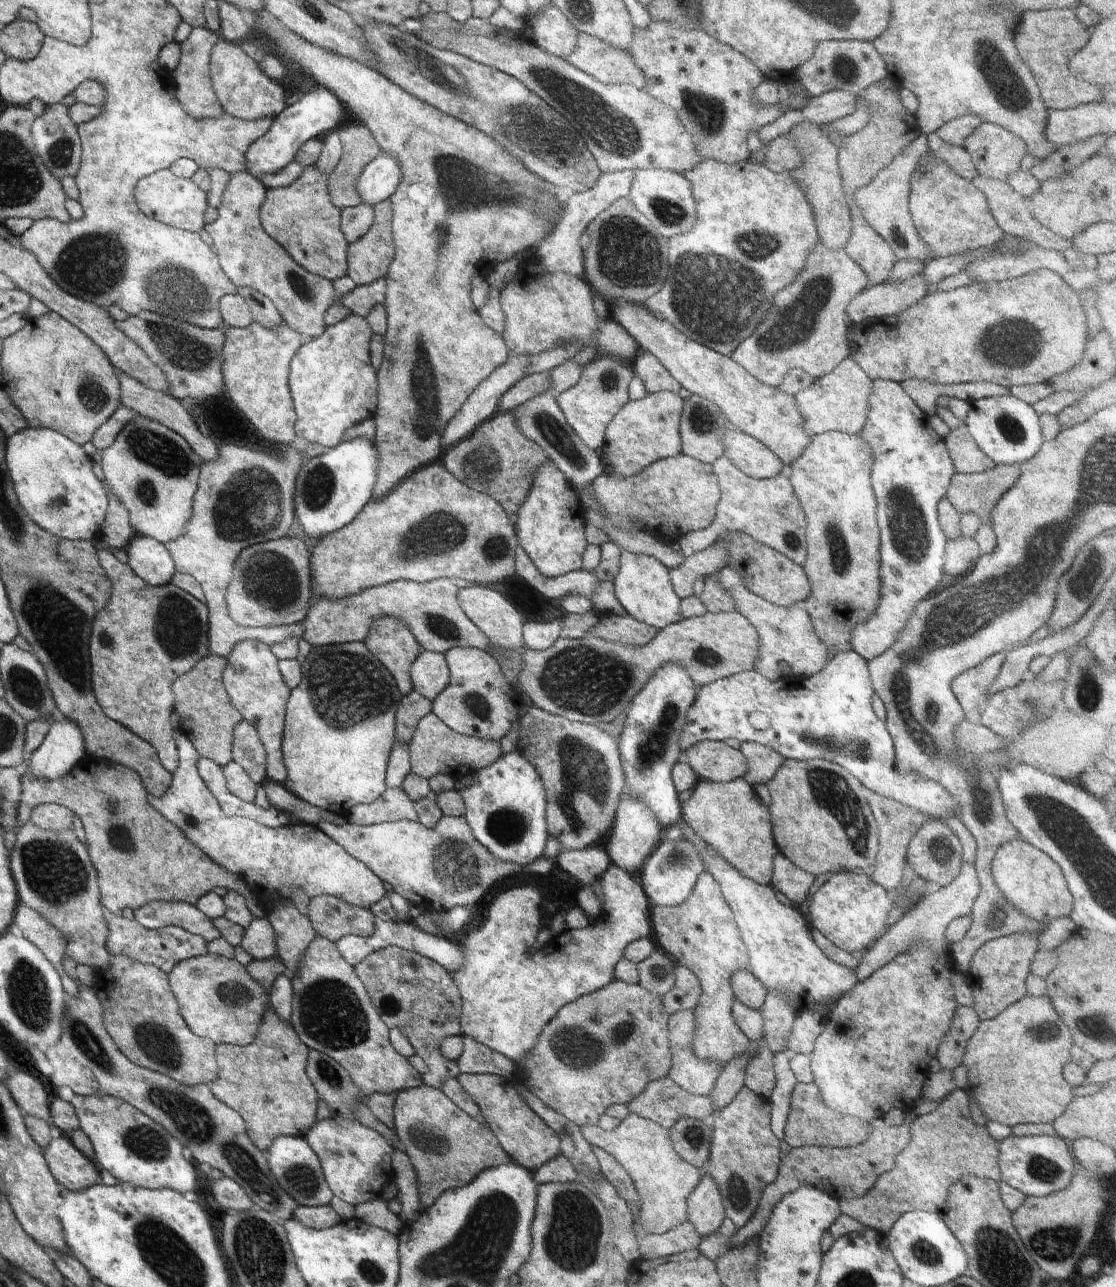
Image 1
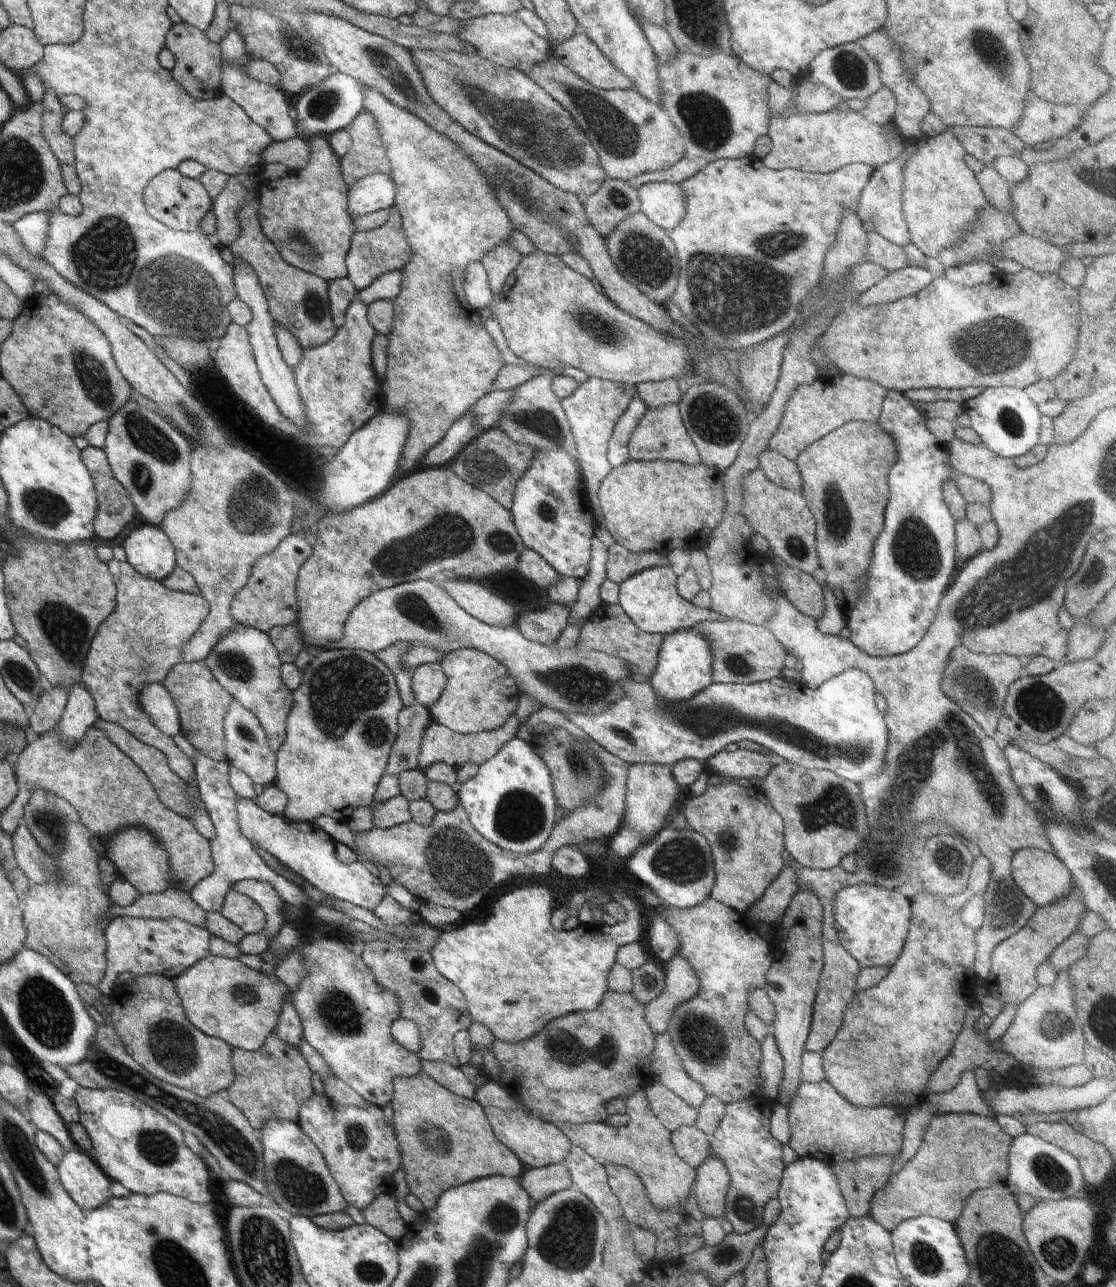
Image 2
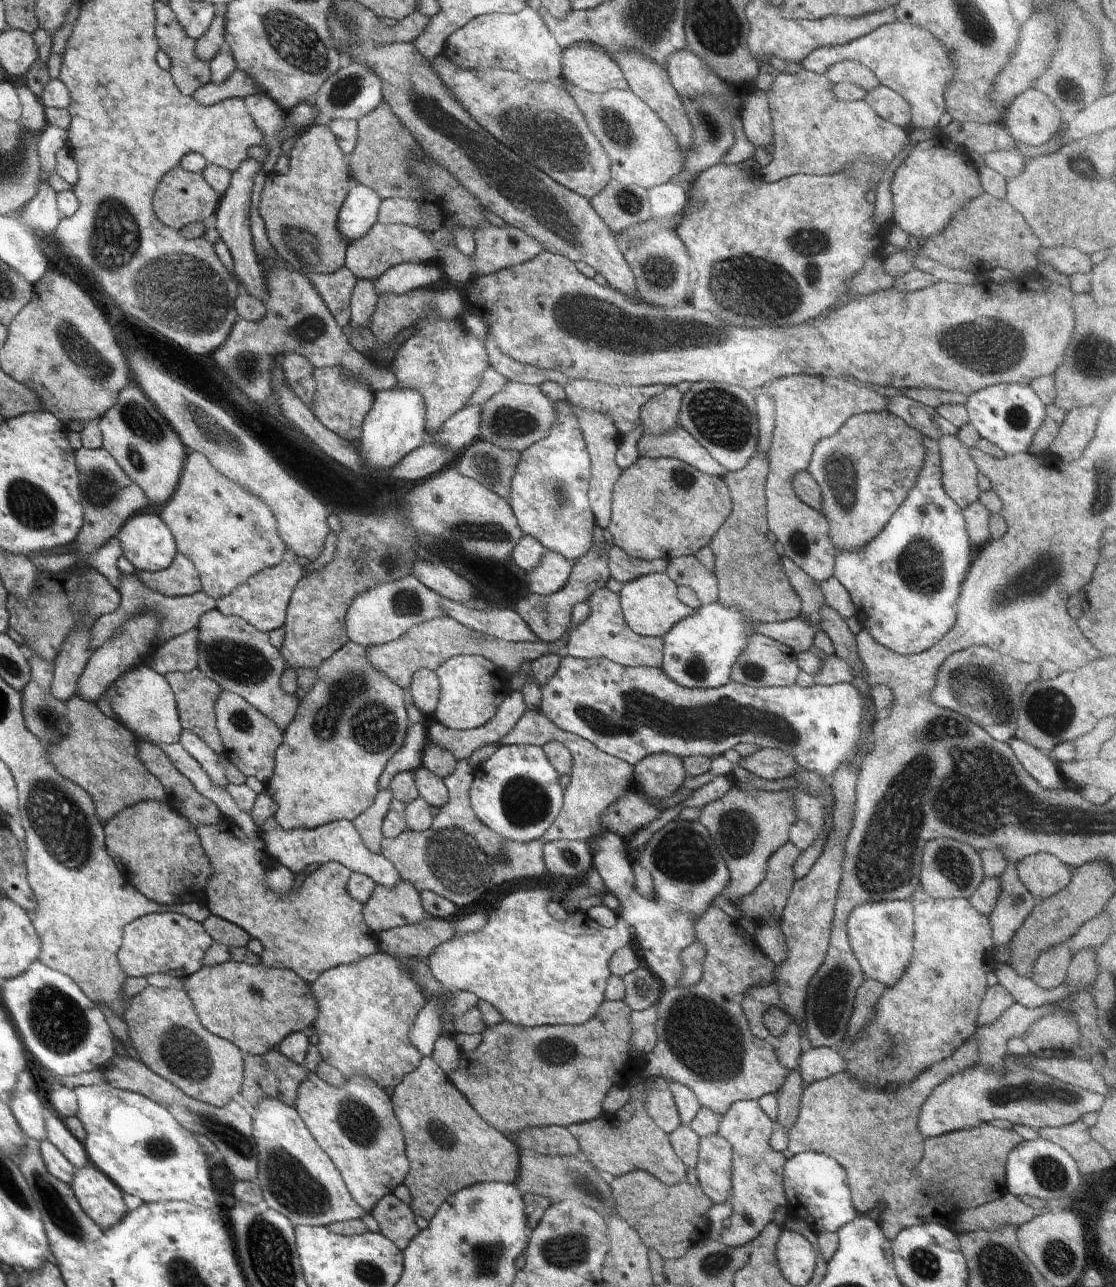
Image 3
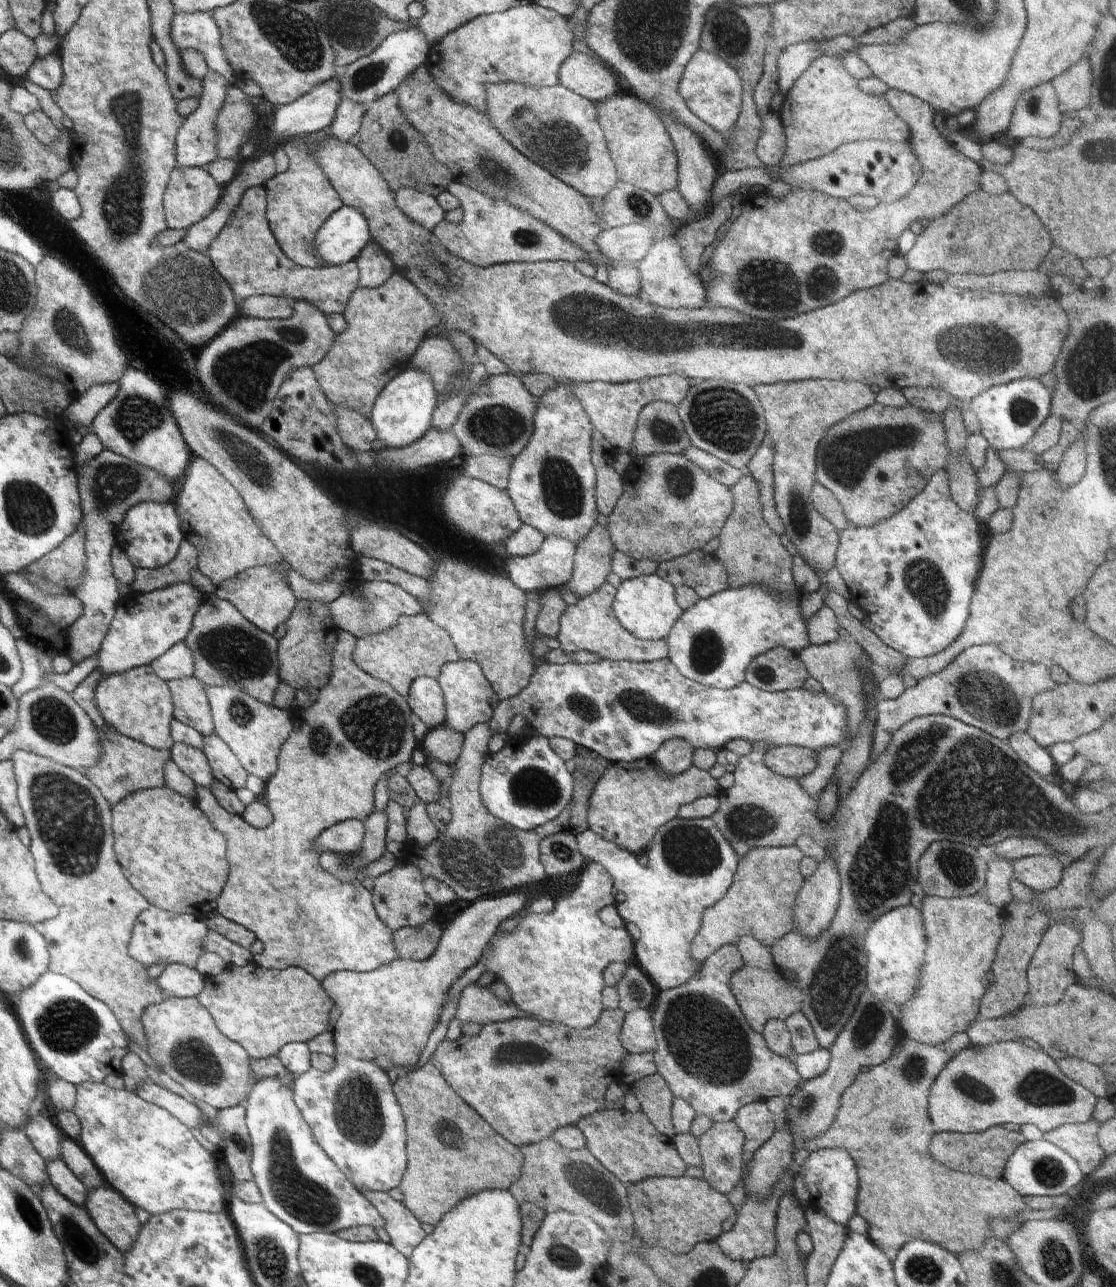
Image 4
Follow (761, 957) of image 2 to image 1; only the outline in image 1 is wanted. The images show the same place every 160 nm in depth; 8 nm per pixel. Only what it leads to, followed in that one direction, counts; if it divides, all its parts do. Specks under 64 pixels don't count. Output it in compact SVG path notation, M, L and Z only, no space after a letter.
M706 870L698 877L690 896L681 905L654 905L649 918L658 944L676 958L676 963L698 977L702 992L693 1010L695 1027L691 1047L701 1061L713 1061L720 1065L722 1071L732 1059L746 1055L749 1050L749 1038L739 1029L732 1014L735 994L731 976L737 970L749 971L751 964L732 909L721 894L713 874Z

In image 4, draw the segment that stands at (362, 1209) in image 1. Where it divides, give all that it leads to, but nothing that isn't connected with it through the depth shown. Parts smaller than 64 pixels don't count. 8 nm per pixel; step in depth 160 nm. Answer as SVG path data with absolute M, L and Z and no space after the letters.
M363 1190L363 1195L384 1217L384 1230L394 1245L407 1259L415 1246L427 1235L421 1222L402 1204L392 1199L388 1193Z

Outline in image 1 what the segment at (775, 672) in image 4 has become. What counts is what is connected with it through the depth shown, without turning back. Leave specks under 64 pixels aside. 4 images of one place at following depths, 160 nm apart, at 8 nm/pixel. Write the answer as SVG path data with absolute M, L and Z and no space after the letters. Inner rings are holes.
M449 578L432 579L430 582L417 583L400 579L391 583L361 590L356 595L343 599L314 598L309 616L302 622L302 640L309 642L312 647L328 645L343 645L344 643L364 643L370 631L371 622L380 617L396 617L405 621L410 632L423 646L424 650L445 654L452 647L474 647L489 652L491 642L487 636L468 618L457 599L458 587ZM738 611L735 613L710 613L682 619L661 631L646 645L631 647L614 641L607 641L595 636L583 639L558 639L546 650L537 651L525 646L521 659L522 670L519 672L519 686L539 709L560 715L572 722L598 725L600 722L612 723L620 715L629 711L633 698L642 690L649 678L664 663L673 662L687 670L696 686L701 687L736 673L752 671L759 657L760 637L755 626L748 622Z

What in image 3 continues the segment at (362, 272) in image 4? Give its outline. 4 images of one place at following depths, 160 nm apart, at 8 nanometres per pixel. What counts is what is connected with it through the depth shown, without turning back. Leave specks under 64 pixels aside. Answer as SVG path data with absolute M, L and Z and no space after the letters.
M357 279L351 294L351 322L355 327L367 327L379 297L372 279Z

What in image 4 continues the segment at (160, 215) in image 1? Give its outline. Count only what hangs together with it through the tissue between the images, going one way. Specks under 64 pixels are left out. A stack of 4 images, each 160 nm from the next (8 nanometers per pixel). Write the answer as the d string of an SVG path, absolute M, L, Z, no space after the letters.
M177 166L170 173L170 180L163 196L163 207L167 218L167 228L185 228L206 218L218 204L223 186L220 186L204 167Z

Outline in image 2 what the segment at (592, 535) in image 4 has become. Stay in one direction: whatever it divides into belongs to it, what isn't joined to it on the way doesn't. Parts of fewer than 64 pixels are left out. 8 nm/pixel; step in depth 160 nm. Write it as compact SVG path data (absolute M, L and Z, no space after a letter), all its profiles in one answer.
M551 602L544 608L518 615L516 627L528 640L552 646L569 625L570 611L571 606Z

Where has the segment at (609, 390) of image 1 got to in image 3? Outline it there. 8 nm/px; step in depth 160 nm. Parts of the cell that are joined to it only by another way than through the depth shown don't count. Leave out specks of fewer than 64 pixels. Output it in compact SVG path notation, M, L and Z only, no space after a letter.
M578 407L572 408L579 418L580 428L591 460L588 498L595 516L595 523L602 529L608 528L611 519L612 493L622 471L615 461L615 454L620 443L620 434L613 425L611 417L602 413L589 413Z

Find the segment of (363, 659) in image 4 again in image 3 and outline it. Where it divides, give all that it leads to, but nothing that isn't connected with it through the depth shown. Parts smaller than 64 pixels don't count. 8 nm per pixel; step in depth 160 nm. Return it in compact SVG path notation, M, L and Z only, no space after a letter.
M436 617L432 620L414 625L400 638L366 648L366 658L372 668L385 674L394 684L406 690L410 685L412 675L420 669L435 671L443 662L458 655L480 655L491 660L497 667L508 673L520 674L522 661L533 661L542 655L558 654L552 652L546 642L519 643L505 641L490 636L482 636L478 631L468 629L457 620L446 617Z

